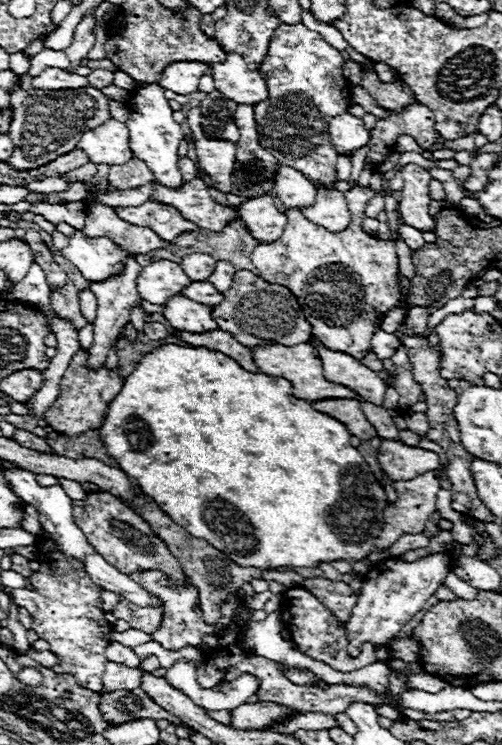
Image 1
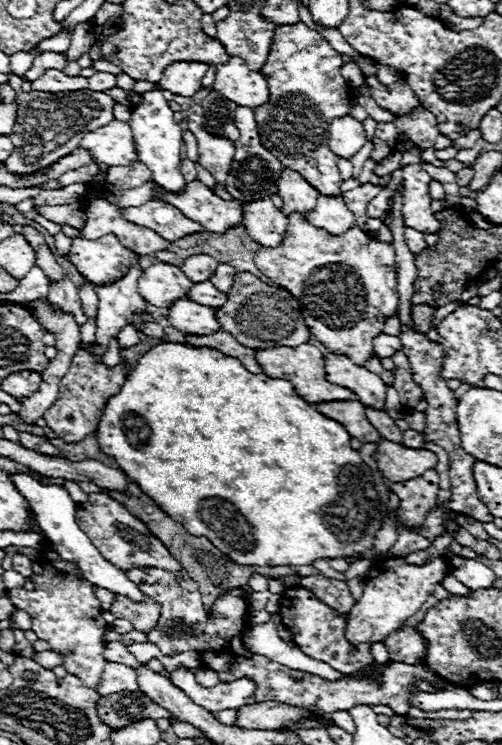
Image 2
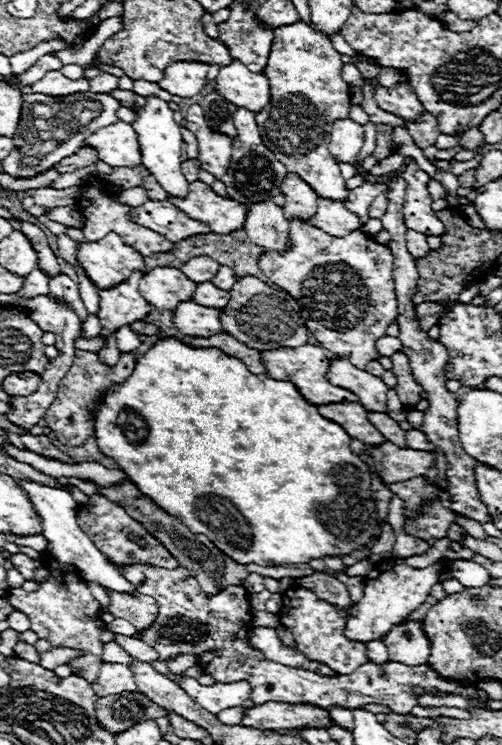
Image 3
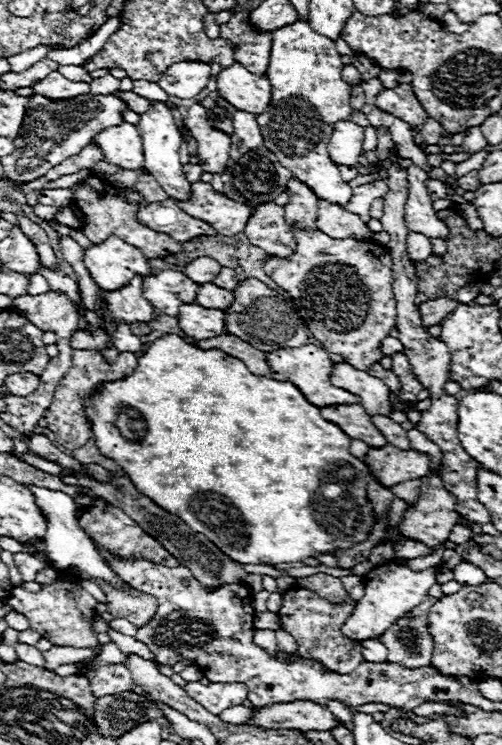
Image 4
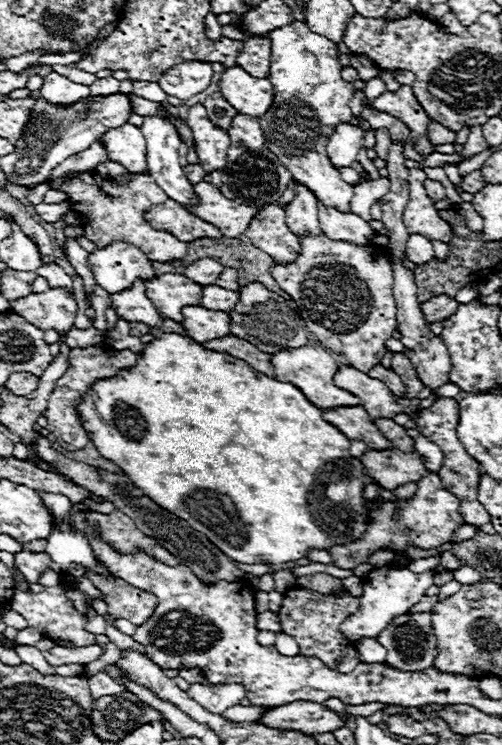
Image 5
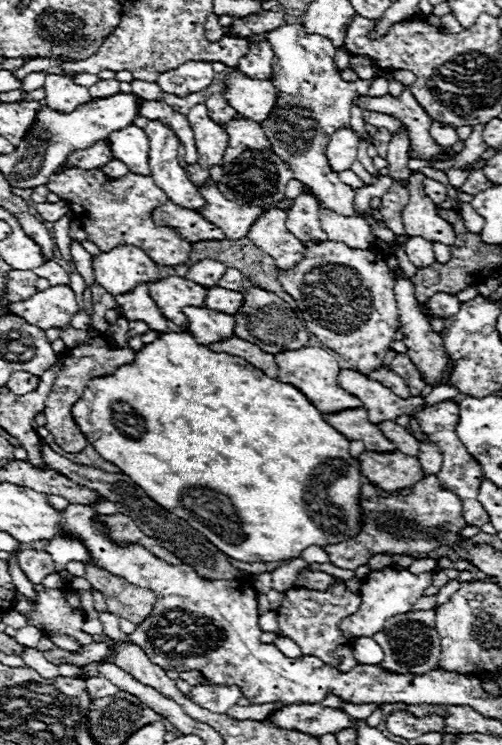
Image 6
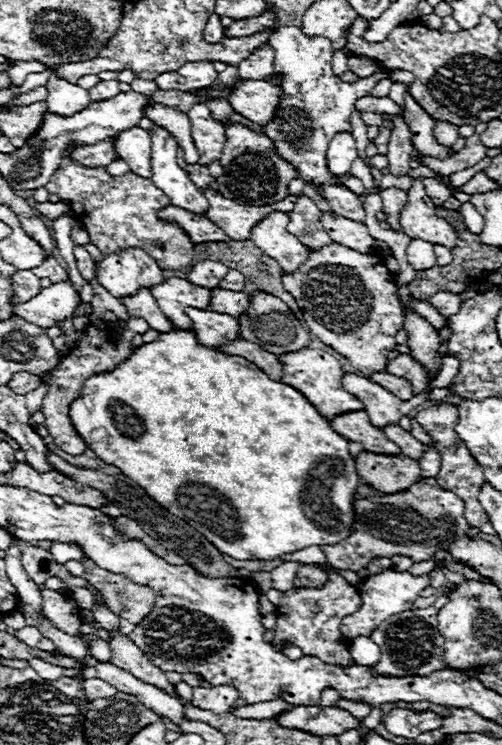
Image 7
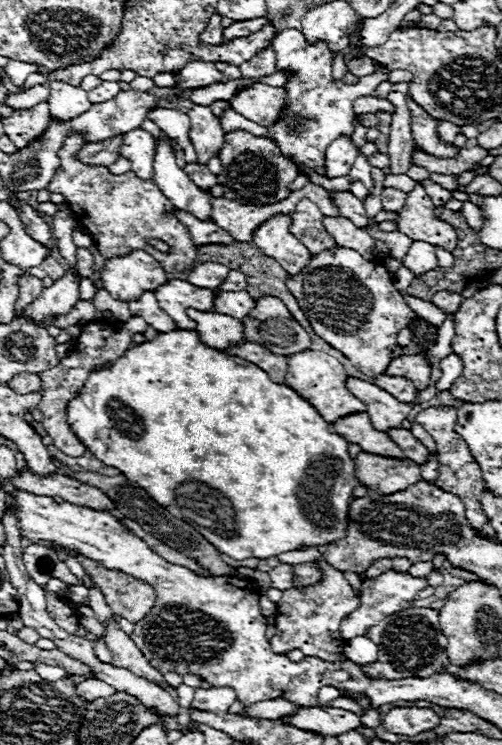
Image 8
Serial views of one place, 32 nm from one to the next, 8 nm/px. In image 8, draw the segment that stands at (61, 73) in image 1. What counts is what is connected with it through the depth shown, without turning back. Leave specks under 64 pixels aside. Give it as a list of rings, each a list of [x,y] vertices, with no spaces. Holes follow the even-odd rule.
[[[50,82],[50,96],[46,102],[50,104],[50,114],[56,118],[74,118],[74,114],[82,114],[82,110],[90,108],[88,92],[66,82]]]

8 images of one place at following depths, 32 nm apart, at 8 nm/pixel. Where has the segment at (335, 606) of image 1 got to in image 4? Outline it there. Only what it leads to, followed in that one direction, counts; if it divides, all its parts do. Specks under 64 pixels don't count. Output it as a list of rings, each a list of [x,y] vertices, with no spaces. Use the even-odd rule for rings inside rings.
[[[314,574],[314,576],[304,576],[304,578],[296,578],[296,586],[300,588],[308,588],[312,592],[316,592],[318,596],[334,602],[334,604],[342,604],[348,600],[348,592],[344,588],[344,584],[340,582],[340,578],[334,578],[330,574]]]

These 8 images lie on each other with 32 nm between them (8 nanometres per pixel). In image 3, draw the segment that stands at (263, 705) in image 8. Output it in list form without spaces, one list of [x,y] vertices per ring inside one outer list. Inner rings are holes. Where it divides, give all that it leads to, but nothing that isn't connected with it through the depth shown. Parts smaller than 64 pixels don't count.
[[[234,708],[234,710],[224,710],[216,716],[218,720],[226,722],[226,724],[240,724],[240,718],[242,718],[242,708]]]

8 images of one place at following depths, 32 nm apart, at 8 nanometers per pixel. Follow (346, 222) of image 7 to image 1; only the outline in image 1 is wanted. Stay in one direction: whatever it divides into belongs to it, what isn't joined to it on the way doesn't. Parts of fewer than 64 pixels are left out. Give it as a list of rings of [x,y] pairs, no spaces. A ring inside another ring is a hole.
[[[318,190],[314,204],[302,208],[302,212],[318,226],[326,226],[326,230],[344,230],[350,224],[346,198],[340,190]]]

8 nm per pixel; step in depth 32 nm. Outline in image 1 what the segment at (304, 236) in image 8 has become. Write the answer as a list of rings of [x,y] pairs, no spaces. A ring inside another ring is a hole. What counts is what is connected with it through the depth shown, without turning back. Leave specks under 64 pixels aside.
[[[286,164],[276,166],[272,194],[278,196],[286,204],[286,208],[308,206],[310,202],[314,202],[314,192],[316,192],[316,188],[302,172],[298,172]]]

